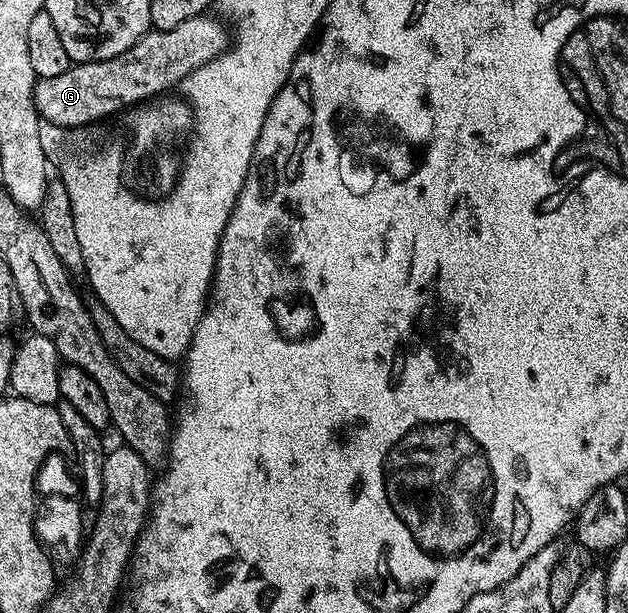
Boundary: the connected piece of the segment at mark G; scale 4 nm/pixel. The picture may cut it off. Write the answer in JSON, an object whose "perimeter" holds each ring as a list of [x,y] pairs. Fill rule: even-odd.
{"perimeter":[[[195,16],[190,22],[182,22],[182,26],[174,26],[174,30],[169,32],[149,30],[137,44],[130,46],[130,50],[114,58],[73,63],[66,74],[37,79],[32,97],[41,121],[71,130],[112,116],[123,108],[131,109],[141,102],[163,97],[167,88],[175,89],[190,74],[194,74],[194,70],[209,64],[227,50],[229,29],[223,19],[213,16]]]}

